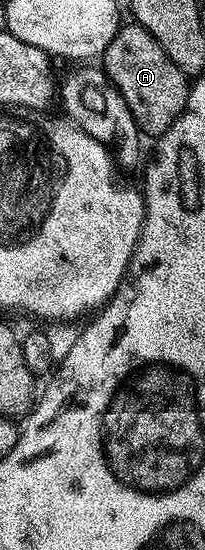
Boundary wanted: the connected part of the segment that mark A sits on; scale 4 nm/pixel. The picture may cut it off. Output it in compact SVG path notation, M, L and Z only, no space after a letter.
M134 22L124 23L119 33L109 42L101 57L101 67L111 79L111 84L125 98L140 133L147 132L152 138L158 138L177 122L185 110L189 91L189 78L161 50L157 38L146 32Z

